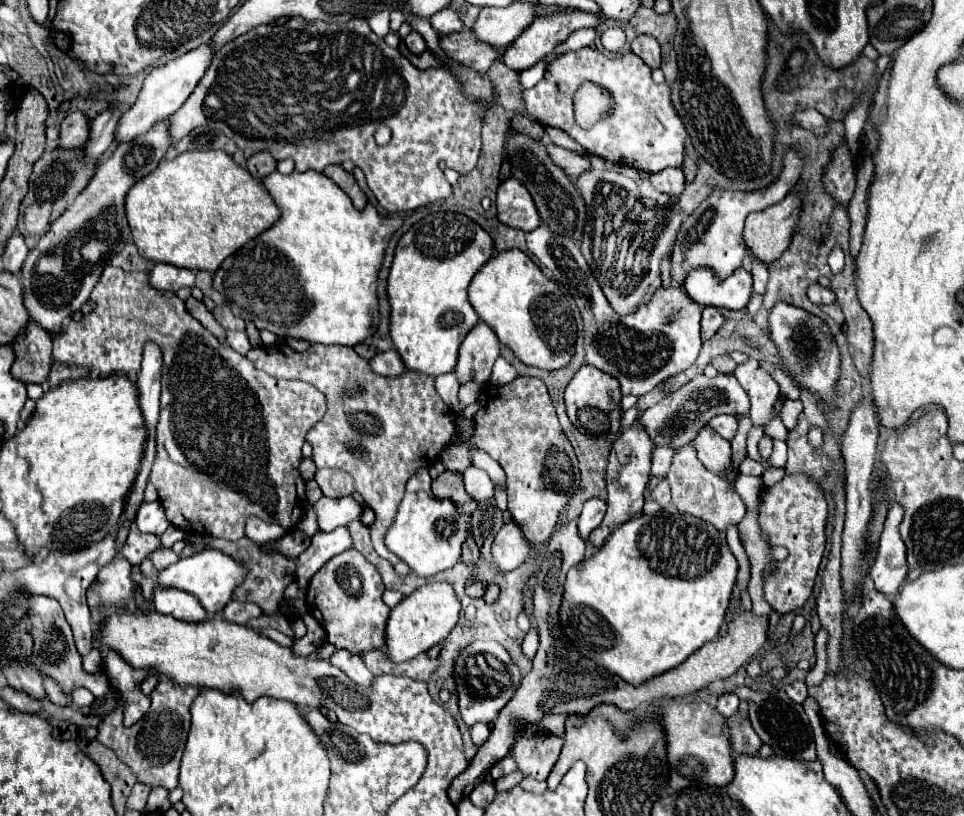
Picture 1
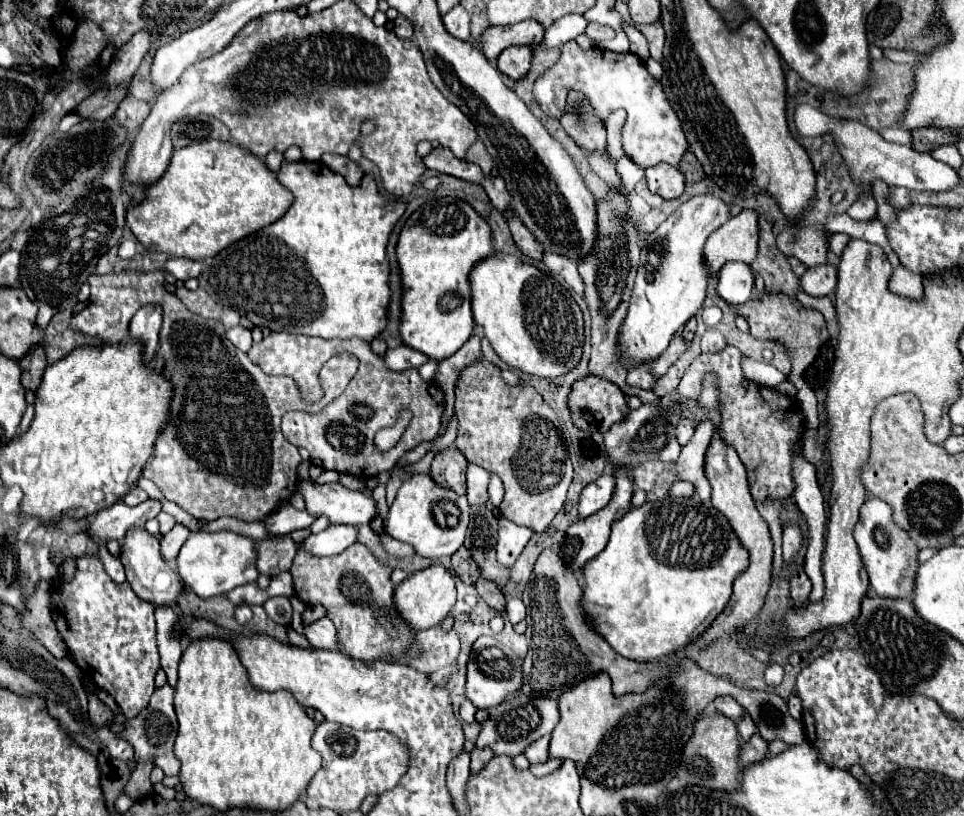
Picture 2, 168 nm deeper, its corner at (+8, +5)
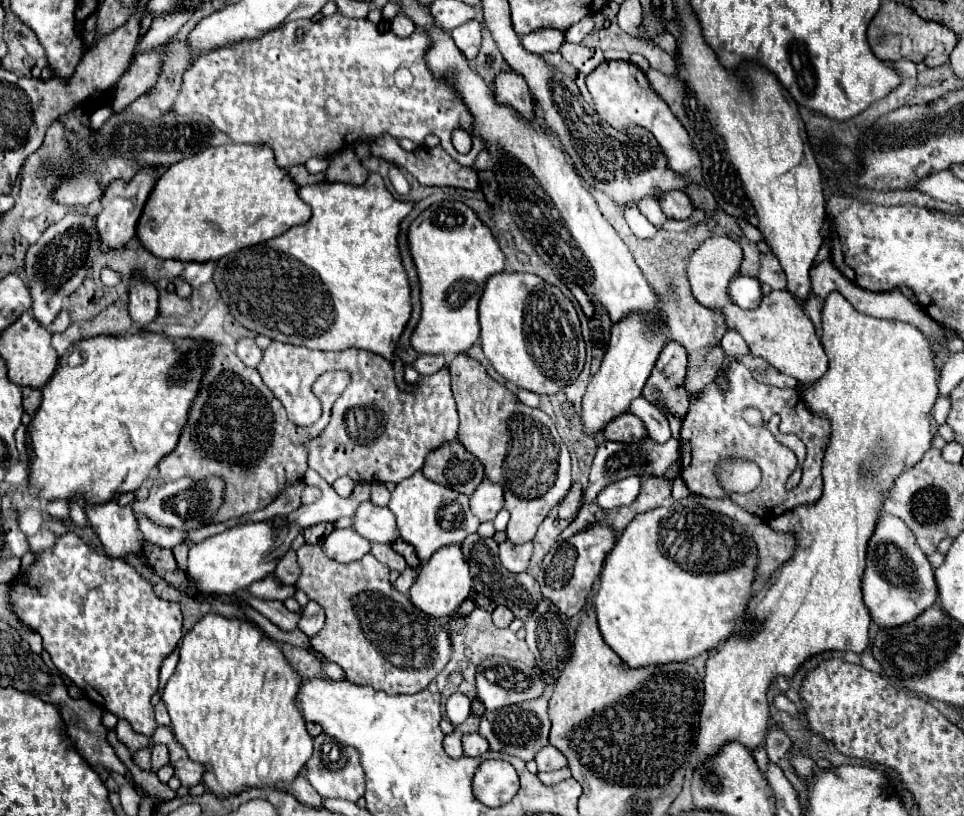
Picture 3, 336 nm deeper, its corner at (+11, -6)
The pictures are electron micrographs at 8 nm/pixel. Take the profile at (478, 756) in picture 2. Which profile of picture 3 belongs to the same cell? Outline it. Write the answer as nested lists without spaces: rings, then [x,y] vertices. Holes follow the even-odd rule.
[[[466,734],[462,738],[462,746],[464,746],[464,756],[470,758],[478,758],[484,752],[488,752],[488,742],[480,734]]]

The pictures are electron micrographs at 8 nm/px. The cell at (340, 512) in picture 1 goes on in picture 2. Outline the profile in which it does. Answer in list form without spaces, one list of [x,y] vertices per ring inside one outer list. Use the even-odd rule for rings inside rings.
[[[301,479],[297,485],[297,491],[305,499],[305,507],[309,513],[315,515],[327,515],[333,523],[349,523],[349,525],[363,525],[371,523],[377,517],[377,503],[371,499],[369,493],[359,491],[359,489],[349,489],[341,483],[327,483],[327,485],[317,485],[311,479]]]

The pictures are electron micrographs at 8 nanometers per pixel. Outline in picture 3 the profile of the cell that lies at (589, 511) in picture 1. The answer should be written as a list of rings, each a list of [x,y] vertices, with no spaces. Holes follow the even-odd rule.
[[[638,476],[624,478],[624,480],[618,480],[618,482],[610,484],[608,488],[604,488],[598,494],[596,504],[602,510],[610,510],[610,508],[616,508],[622,504],[630,504],[632,498],[638,496],[638,490],[640,490],[640,478]]]

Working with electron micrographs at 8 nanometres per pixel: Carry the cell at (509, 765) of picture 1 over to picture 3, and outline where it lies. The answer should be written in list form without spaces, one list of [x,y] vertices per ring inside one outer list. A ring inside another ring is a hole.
[[[544,692],[542,696],[528,700],[524,704],[518,704],[518,706],[500,708],[496,712],[484,712],[484,716],[480,718],[478,734],[488,740],[490,750],[502,752],[508,756],[516,756],[516,758],[528,762],[536,756],[536,752],[540,752],[548,744],[548,734],[550,734],[550,726],[552,726],[550,714],[548,714],[548,700],[550,700],[550,696],[548,696],[548,692]]]

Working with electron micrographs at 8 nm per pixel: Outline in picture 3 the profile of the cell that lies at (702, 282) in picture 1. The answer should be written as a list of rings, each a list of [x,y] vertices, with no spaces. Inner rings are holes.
[[[734,276],[730,286],[728,286],[728,294],[732,298],[732,302],[744,310],[756,308],[762,300],[762,292],[760,292],[760,282],[756,278],[750,276]]]

